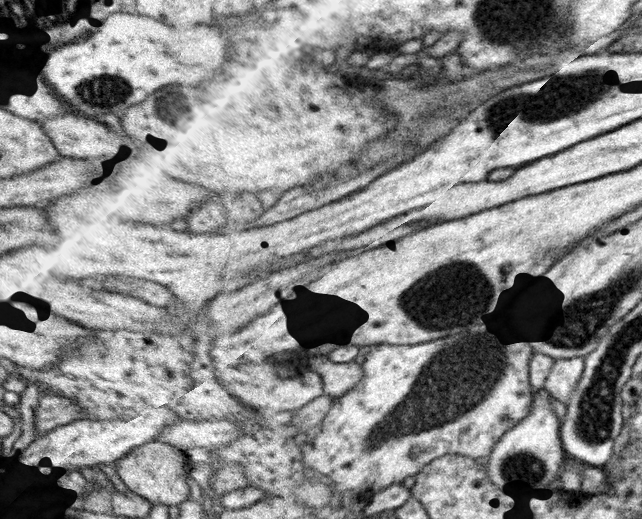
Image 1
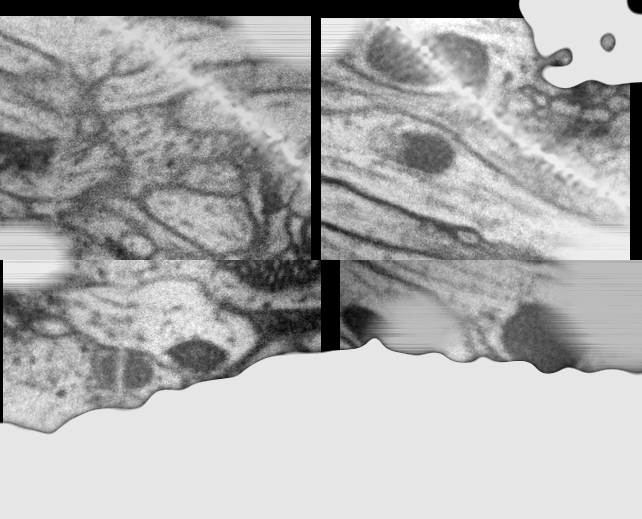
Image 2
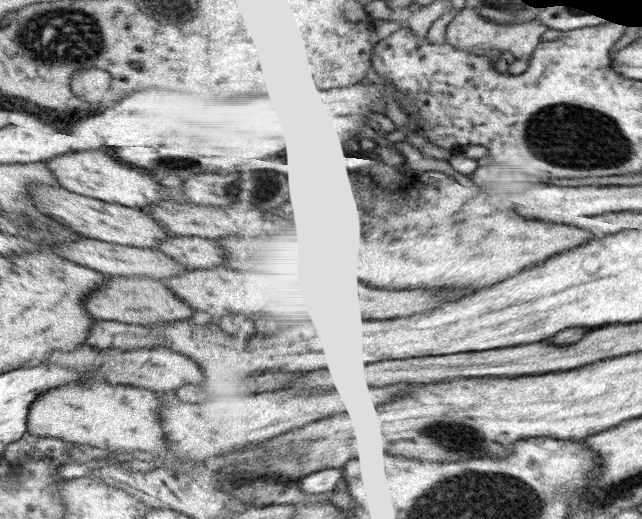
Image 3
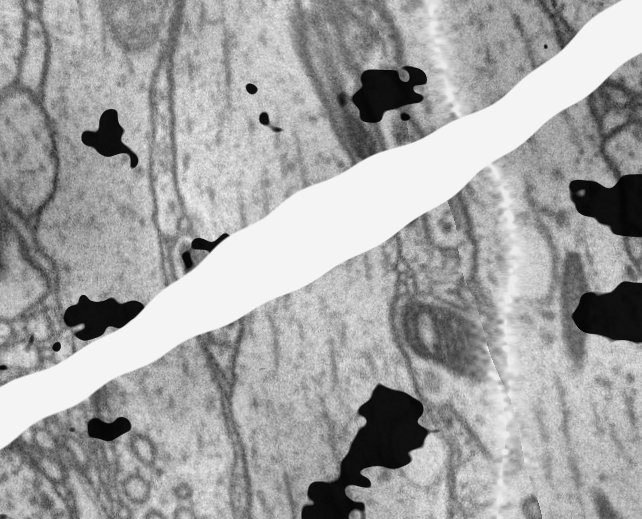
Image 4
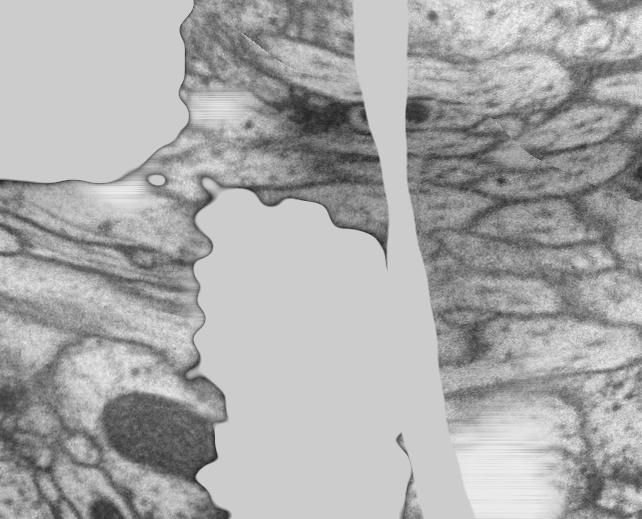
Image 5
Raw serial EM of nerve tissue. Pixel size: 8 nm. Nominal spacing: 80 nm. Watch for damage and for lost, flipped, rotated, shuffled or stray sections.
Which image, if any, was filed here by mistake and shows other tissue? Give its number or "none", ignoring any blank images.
4

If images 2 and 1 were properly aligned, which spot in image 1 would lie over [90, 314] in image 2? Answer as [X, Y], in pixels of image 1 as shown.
[213, 53]

